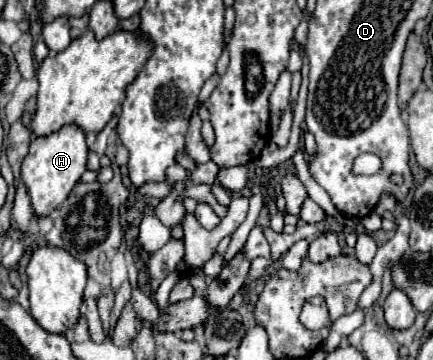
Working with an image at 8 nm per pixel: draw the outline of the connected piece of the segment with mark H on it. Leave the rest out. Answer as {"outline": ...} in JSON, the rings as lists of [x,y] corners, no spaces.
{"outline":[[[68,124],[50,136],[34,138],[30,142],[30,152],[22,162],[22,184],[30,194],[36,216],[50,216],[68,198],[70,190],[86,172],[86,156],[86,136],[82,128],[74,124]]]}

